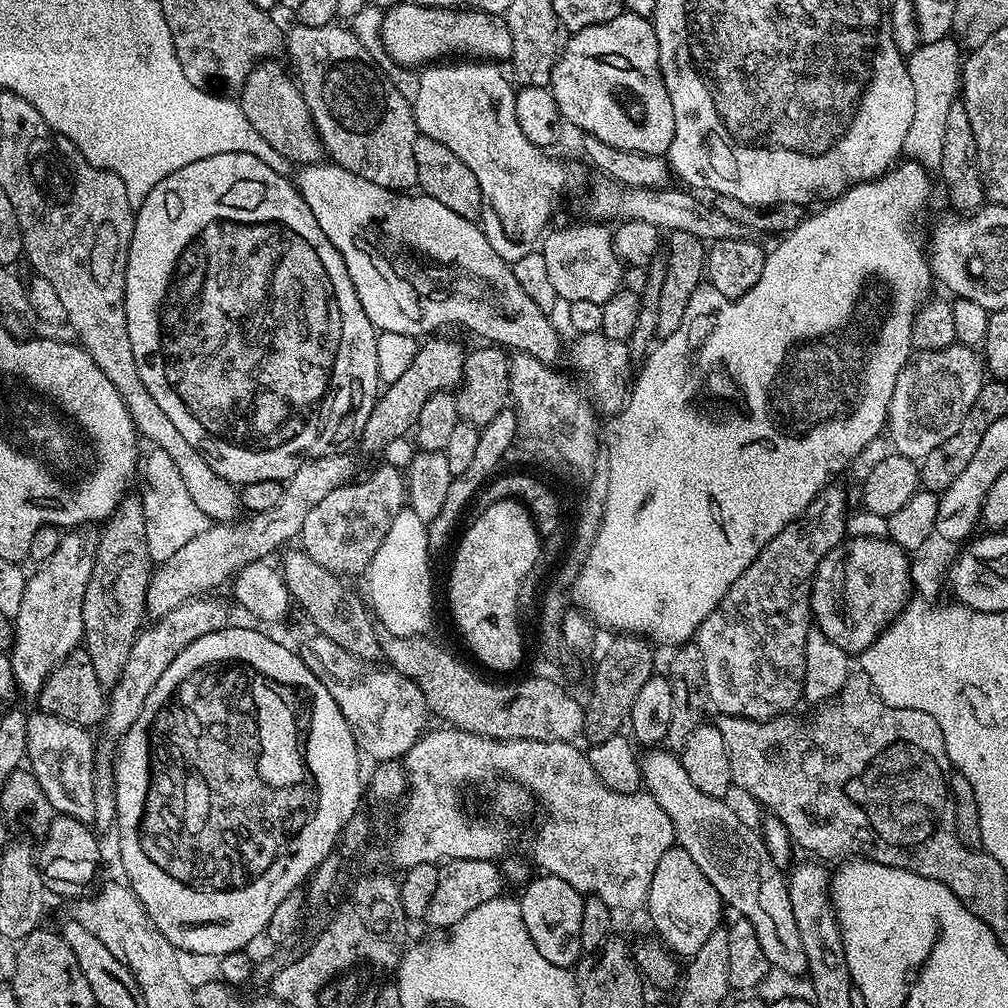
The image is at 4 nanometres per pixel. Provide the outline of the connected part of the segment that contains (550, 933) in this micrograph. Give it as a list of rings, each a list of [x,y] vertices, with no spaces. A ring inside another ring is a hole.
[[[540,874],[537,877],[537,880],[529,879],[523,885],[524,893],[518,896],[522,922],[526,924],[526,934],[530,934],[530,942],[534,942],[534,946],[538,946],[538,954],[542,954],[542,958],[546,958],[546,962],[559,968],[571,969],[582,955],[579,934],[581,933],[582,908],[585,897],[578,890],[574,890],[574,886],[570,886],[570,882],[562,882],[562,878],[547,874]]]

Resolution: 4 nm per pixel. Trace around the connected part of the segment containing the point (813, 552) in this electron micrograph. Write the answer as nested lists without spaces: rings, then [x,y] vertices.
[[[829,486],[818,493],[810,502],[810,506],[805,510],[803,516],[792,524],[787,524],[785,528],[777,535],[765,548],[760,551],[758,558],[746,566],[743,574],[735,580],[726,590],[722,602],[718,602],[716,609],[702,622],[702,626],[697,630],[694,643],[702,654],[702,670],[706,670],[706,690],[708,691],[708,702],[713,709],[717,708],[720,716],[741,716],[747,720],[772,720],[775,716],[787,713],[792,707],[802,700],[804,690],[804,675],[806,674],[806,638],[810,631],[812,618],[812,577],[816,575],[818,566],[830,550],[834,550],[845,539],[844,531],[848,528],[848,500],[844,497],[844,492],[836,486]]]

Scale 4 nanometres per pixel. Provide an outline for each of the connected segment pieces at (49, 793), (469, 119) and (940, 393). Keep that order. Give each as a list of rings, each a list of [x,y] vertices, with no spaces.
[[[33,712],[33,716],[24,724],[27,767],[49,800],[53,813],[91,822],[94,818],[92,770],[96,764],[96,754],[94,740],[92,744],[88,737],[89,729],[66,722],[49,712]]]
[[[436,62],[431,66],[425,67],[419,73],[420,81],[415,86],[414,103],[412,112],[416,115],[416,126],[419,135],[434,138],[434,142],[442,142],[442,146],[446,146],[446,150],[450,150],[457,158],[462,158],[462,162],[466,162],[466,166],[470,166],[470,170],[474,170],[474,178],[478,178],[478,184],[482,186],[482,194],[487,196],[514,196],[514,192],[530,192],[530,168],[540,168],[546,164],[546,157],[549,153],[545,149],[534,146],[534,142],[530,142],[530,138],[526,138],[526,134],[522,134],[522,130],[518,126],[518,118],[515,117],[514,102],[516,101],[517,89],[514,87],[513,81],[506,75],[499,63],[496,62]]]
[[[951,344],[949,348],[933,352],[916,352],[898,374],[898,382],[894,382],[894,394],[888,407],[887,435],[897,440],[895,451],[914,461],[922,461],[934,446],[942,446],[958,426],[962,426],[962,418],[970,410],[974,398],[978,398],[978,390],[986,383],[986,369],[981,357],[976,356],[966,344]]]

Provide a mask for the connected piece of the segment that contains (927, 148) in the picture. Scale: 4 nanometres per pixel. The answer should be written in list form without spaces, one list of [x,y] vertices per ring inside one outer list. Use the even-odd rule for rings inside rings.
[[[947,36],[935,42],[921,43],[907,57],[910,82],[914,87],[914,113],[909,133],[903,143],[903,155],[929,170],[939,169],[942,158],[944,128],[950,106],[959,95],[959,73],[962,67],[962,48],[954,36]]]

